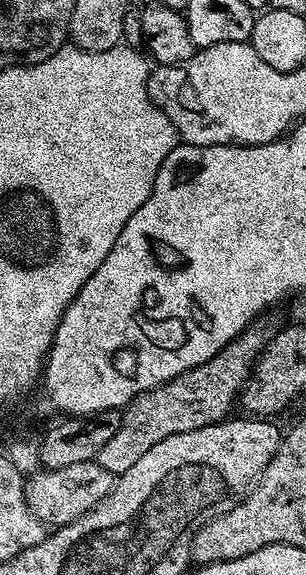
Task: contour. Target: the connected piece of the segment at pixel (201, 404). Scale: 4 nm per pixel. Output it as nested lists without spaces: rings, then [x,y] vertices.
[[[251,326],[235,338],[220,354],[208,362],[172,378],[167,384],[141,392],[130,401],[122,412],[120,430],[112,434],[108,446],[100,449],[97,462],[115,478],[129,470],[156,442],[172,438],[172,434],[184,434],[184,430],[200,430],[200,426],[215,424],[231,415],[230,407],[242,395],[246,379],[254,370],[254,363],[262,353],[268,339],[268,332],[259,326]]]

